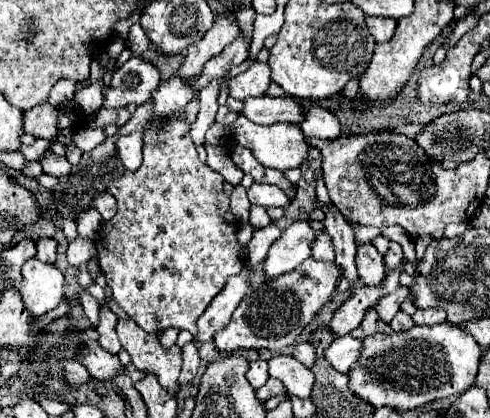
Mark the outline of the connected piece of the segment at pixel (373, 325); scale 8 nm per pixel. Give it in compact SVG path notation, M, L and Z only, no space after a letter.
M370 308L370 310L366 312L364 320L360 322L360 326L354 328L350 334L352 334L354 338L366 338L366 336L372 336L372 334L378 334L378 332L382 332L382 334L392 334L392 328L390 328L386 322L380 320L380 316L376 314L374 308Z

